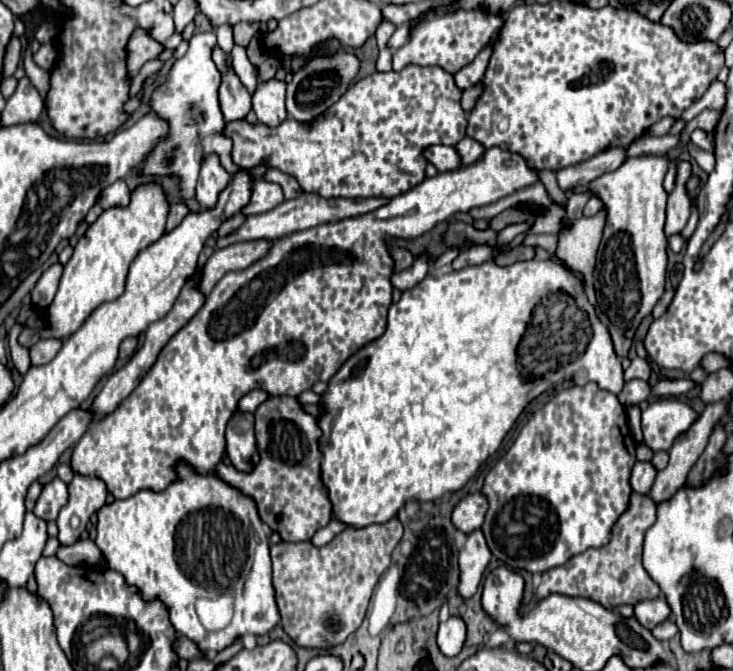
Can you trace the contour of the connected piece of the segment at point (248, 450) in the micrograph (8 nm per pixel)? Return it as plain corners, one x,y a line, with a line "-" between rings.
237,411
227,423
227,455
237,471
253,471
251,455
255,451
253,415

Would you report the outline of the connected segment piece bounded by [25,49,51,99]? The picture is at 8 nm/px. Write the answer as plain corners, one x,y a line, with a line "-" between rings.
27,49
25,51
25,73
27,73
27,77
29,77
29,81
31,81
31,85
39,91
39,95
45,99
47,97
47,91
49,91
49,71
45,71
45,69
41,69
41,67
37,67
35,63
33,63
33,57
31,57
31,51

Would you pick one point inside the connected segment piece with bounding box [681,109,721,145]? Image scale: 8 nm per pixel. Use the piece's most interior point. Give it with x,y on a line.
707,119

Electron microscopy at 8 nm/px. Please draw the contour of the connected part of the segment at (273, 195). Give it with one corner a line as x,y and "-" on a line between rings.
257,179
251,183
251,199
247,207
243,207
243,215
259,215
267,213
279,203
283,203
283,189
277,183
269,183
263,179

